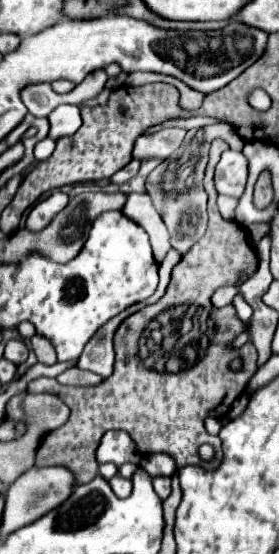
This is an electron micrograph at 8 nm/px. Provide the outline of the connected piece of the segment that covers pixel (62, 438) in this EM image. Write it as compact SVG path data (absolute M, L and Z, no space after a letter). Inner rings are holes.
M217 140L209 154L209 166L205 172L209 228L173 268L165 296L129 316L115 332L115 372L91 388L69 388L59 384L55 378L35 378L27 384L29 392L57 394L71 408L69 420L45 436L35 462L37 466L69 466L75 472L77 484L91 482L93 452L107 430L127 430L141 454L165 452L177 460L177 468L195 464L213 470L219 466L221 442L207 434L203 420L209 414L215 414L223 400L225 410L229 410L257 370L257 350L253 344L245 344L241 348L231 346L243 328L235 308L215 308L211 302L217 288L237 284L243 274L251 278L257 272L257 256L253 246L249 246L247 232L241 230L237 222L223 220L217 208L215 166L227 148L229 146L223 140ZM237 356L245 362L243 370L229 374L229 362ZM203 444L211 444L215 448L213 460L203 460L199 456L199 448Z

